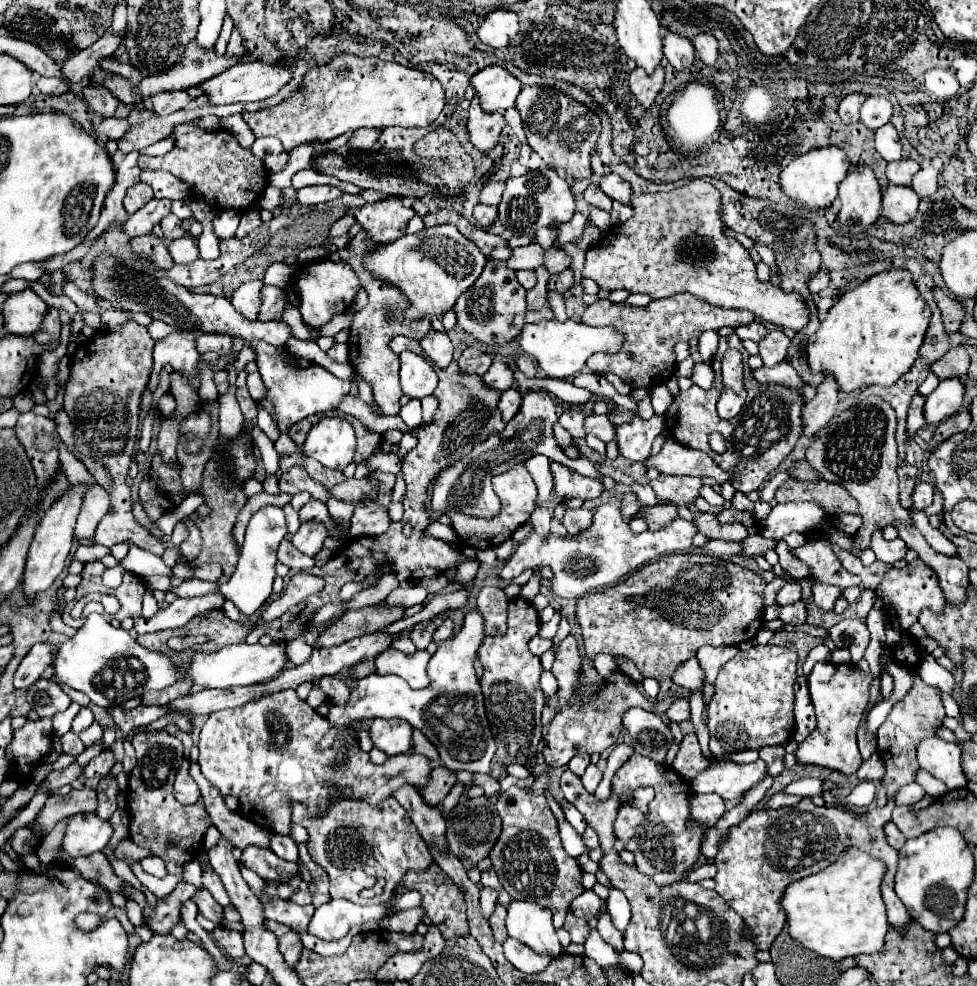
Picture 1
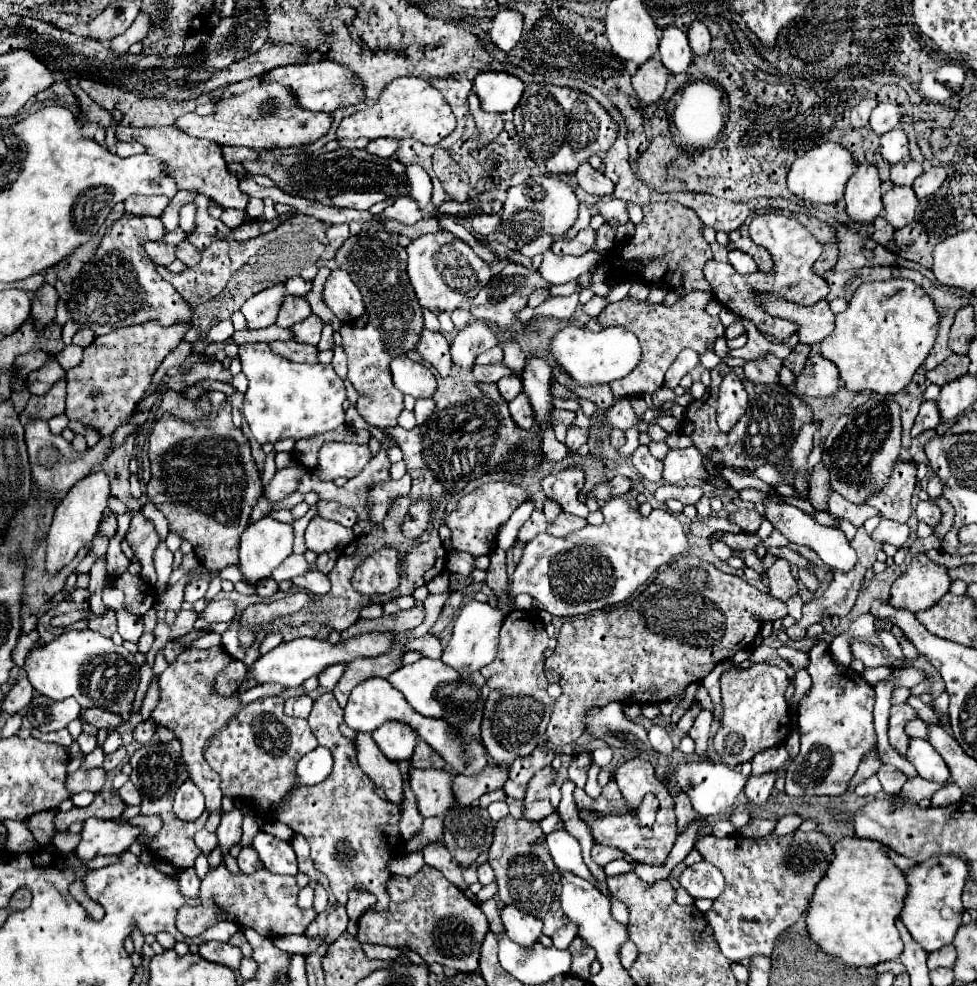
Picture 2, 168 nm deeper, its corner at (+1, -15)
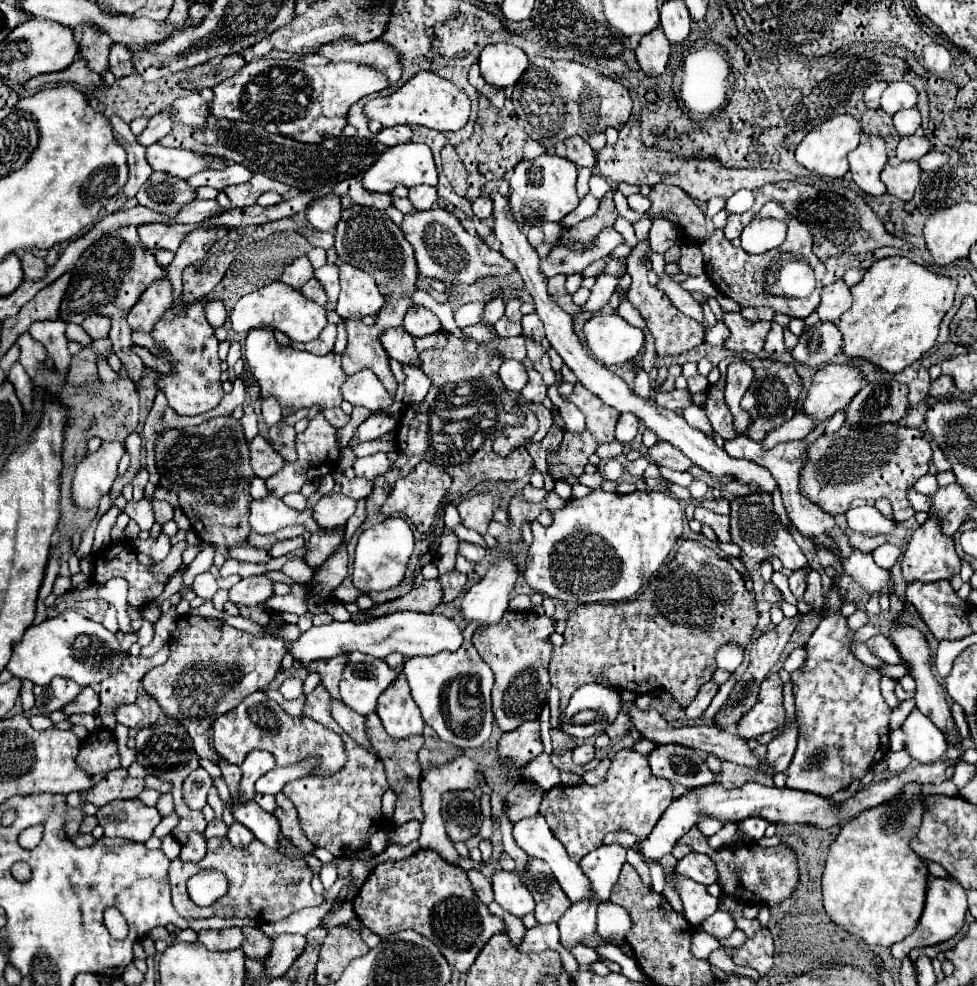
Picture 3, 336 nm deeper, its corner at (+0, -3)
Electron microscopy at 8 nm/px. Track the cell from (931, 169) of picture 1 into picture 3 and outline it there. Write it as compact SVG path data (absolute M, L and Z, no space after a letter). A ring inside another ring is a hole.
M930 151L930 153L926 153L918 163L920 163L920 169L922 169L922 171L936 171L936 169L940 169L946 161L948 161L948 153Z

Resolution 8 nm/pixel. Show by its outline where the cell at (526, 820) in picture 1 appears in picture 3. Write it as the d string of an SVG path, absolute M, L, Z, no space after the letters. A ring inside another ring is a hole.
M532 857L528 863L528 869L520 877L536 899L536 911L534 911L536 921L538 923L558 923L558 919L566 913L566 909L572 903L564 895L560 885L556 883L552 871L548 871L548 865Z

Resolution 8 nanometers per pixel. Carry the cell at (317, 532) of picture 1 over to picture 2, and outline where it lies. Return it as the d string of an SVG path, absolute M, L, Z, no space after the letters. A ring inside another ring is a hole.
M313 517L305 531L305 545L309 551L313 551L317 555L337 549L339 545L347 545L353 539L355 539L353 529L343 527L335 521L321 519L321 517Z

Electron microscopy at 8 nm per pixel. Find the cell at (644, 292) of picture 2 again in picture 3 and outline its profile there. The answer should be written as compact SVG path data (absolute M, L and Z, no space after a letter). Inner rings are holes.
M706 273L699 277L688 278L686 281L680 283L680 286L690 292L702 292L708 297L717 297L720 293Z

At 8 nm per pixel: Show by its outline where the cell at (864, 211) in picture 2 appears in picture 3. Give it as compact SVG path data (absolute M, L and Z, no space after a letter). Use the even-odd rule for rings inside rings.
M866 135L860 145L848 153L852 181L868 195L884 195L886 187L880 181L880 171L886 165L886 145L882 137Z

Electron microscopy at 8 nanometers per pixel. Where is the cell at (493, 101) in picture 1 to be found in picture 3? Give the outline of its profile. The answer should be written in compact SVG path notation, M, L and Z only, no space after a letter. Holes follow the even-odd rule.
M506 43L484 47L478 63L484 79L502 89L512 87L520 79L524 69L530 65L528 55L520 47Z

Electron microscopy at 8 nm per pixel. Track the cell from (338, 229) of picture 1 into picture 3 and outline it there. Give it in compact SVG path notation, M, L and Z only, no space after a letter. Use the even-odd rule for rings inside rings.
M324 195L314 199L308 207L306 207L306 219L312 227L316 227L318 231L334 231L336 223L340 221L340 199L338 195Z

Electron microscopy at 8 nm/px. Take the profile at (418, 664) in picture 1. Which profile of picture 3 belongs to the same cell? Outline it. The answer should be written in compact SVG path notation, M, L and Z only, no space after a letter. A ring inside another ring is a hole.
M468 629L466 641L454 653L444 651L430 657L412 657L402 667L412 689L412 697L422 711L424 723L430 725L440 739L460 749L482 747L488 741L494 725L490 701L494 675L490 667L480 659L478 651L470 641L470 635L472 631Z

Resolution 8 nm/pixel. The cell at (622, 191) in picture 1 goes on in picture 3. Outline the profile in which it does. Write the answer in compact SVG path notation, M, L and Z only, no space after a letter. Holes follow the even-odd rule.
M572 137L564 141L566 145L566 157L576 163L576 167L596 167L596 155L594 149L582 139L582 137Z

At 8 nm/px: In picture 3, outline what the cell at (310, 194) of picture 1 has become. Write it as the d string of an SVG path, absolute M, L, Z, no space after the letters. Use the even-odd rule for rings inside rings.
M402 143L396 147L386 149L380 159L362 175L364 187L368 191L380 191L380 193L390 193L392 189L396 189L398 185L406 185L406 187L414 187L414 185L438 185L438 173L436 173L436 165L432 159L432 151L428 145L422 143Z

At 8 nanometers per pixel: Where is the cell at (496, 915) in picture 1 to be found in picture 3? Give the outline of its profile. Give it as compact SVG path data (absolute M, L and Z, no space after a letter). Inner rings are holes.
M472 869L472 871L468 871L468 879L470 879L470 883L472 883L472 889L474 889L474 893L478 895L478 899L482 901L482 903L490 903L494 897L492 897L492 887L490 887L490 881L478 871L478 869Z

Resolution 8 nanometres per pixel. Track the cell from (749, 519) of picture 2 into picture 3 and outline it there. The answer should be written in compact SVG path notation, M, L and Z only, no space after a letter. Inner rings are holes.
M750 493L746 497L736 497L730 501L730 535L732 543L736 543L742 553L740 561L744 563L748 575L756 571L764 561L778 557L786 569L802 569L806 565L806 557L802 549L796 545L792 535L784 529L780 517L772 507L772 497L764 493Z

